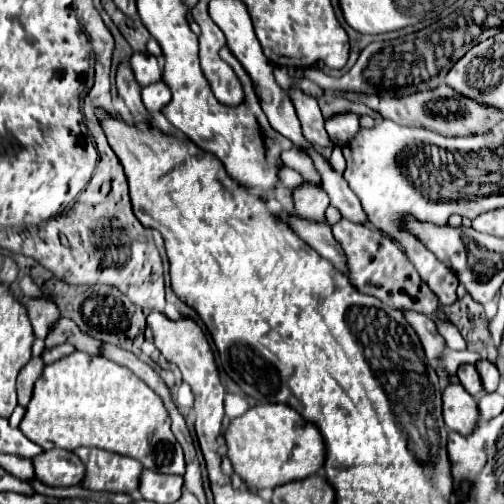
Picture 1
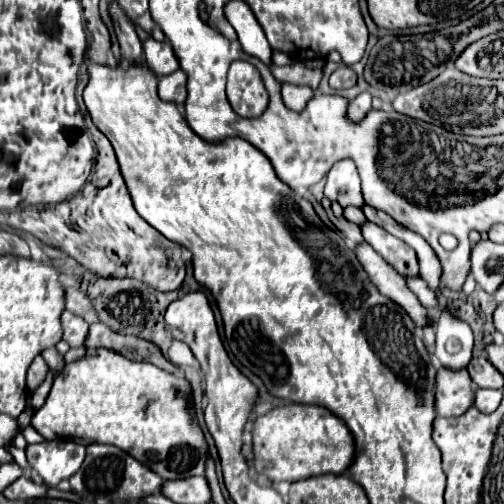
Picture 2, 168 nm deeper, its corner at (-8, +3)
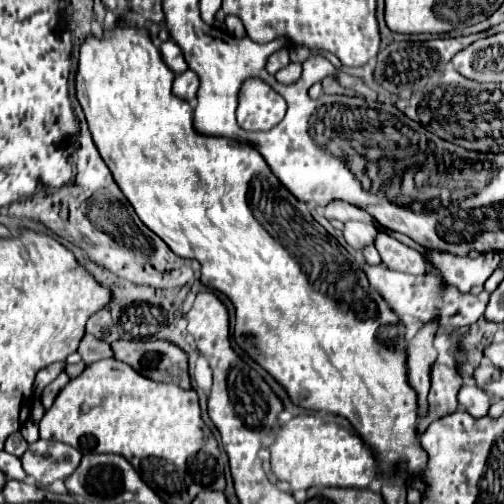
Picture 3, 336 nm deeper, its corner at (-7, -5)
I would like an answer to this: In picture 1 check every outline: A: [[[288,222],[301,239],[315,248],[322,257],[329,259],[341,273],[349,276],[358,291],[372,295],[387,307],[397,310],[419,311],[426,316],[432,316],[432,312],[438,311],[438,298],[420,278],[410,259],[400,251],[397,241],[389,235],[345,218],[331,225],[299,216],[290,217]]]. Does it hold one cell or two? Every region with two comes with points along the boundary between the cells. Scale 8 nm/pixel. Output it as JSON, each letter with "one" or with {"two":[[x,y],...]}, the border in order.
{"A":{"two":[[330,225],[332,235],[340,243],[344,253],[349,275]]}}

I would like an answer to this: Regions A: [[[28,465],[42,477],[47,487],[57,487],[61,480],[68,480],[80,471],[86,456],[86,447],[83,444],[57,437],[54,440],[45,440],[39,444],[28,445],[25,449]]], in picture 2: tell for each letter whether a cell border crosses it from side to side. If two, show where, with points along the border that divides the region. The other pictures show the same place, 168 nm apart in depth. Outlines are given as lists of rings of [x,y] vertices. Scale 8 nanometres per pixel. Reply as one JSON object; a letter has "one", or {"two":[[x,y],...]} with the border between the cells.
{"A":"one"}

